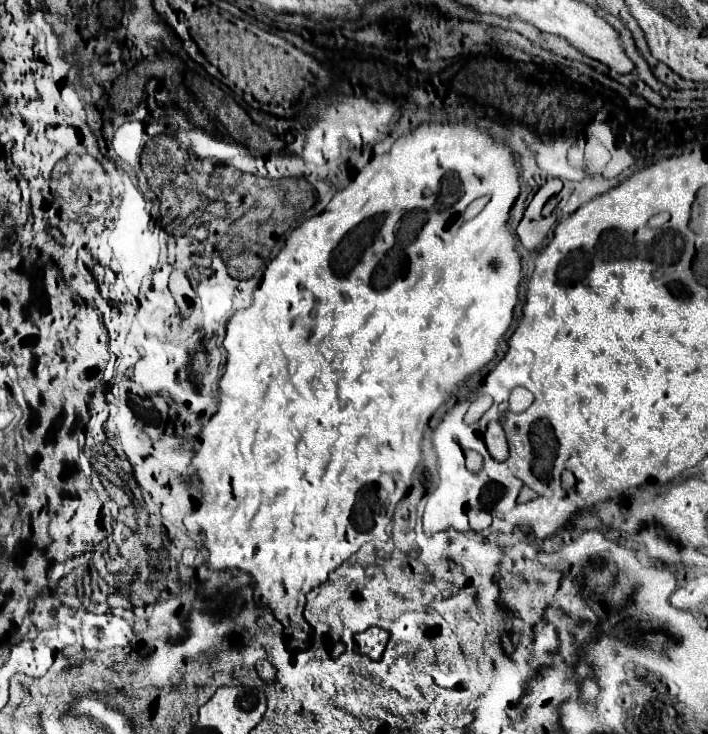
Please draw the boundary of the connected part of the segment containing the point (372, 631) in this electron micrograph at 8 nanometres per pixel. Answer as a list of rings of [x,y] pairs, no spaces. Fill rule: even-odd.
[[[369,628],[369,630],[365,630],[365,632],[361,632],[361,634],[357,634],[353,638],[355,652],[365,654],[371,660],[377,660],[377,658],[381,658],[381,654],[385,650],[387,638],[389,638],[389,634],[385,630],[381,630],[381,628]]]

